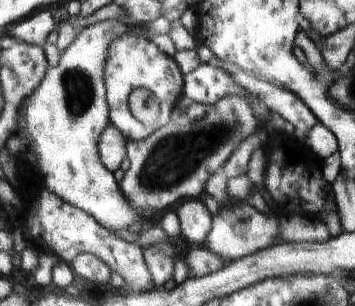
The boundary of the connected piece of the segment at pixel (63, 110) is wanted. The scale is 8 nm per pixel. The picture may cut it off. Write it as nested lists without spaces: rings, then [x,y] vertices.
[[[113,20],[101,21],[99,23],[95,23],[95,25],[91,25],[91,26],[85,28],[83,31],[81,31],[80,36],[75,40],[75,43],[73,45],[71,45],[71,47],[69,47],[69,49],[67,49],[67,51],[65,51],[65,53],[62,53],[63,57],[62,57],[61,63],[59,65],[57,65],[57,67],[50,66],[49,75],[47,75],[47,77],[45,77],[45,81],[43,81],[43,85],[41,85],[41,87],[39,87],[39,89],[37,89],[37,91],[35,91],[35,93],[33,93],[33,95],[30,96],[30,98],[27,100],[26,104],[24,105],[24,108],[22,109],[22,113],[24,114],[24,124],[20,127],[20,129],[22,130],[21,133],[24,132],[26,134],[26,137],[28,138],[28,141],[32,144],[32,147],[34,148],[36,155],[39,156],[41,173],[42,173],[41,178],[42,178],[42,181],[46,183],[47,187],[49,187],[54,193],[57,193],[57,195],[59,195],[61,198],[63,198],[64,201],[71,203],[74,207],[82,208],[84,211],[87,211],[90,215],[93,215],[93,217],[95,217],[95,219],[97,219],[99,221],[99,223],[103,224],[105,228],[108,228],[110,231],[113,231],[113,232],[127,230],[128,227],[131,227],[131,225],[135,225],[135,223],[137,223],[140,219],[143,218],[143,212],[144,212],[143,210],[140,210],[139,208],[135,207],[133,205],[133,203],[128,199],[126,194],[123,192],[121,182],[119,183],[119,181],[117,181],[117,177],[115,177],[115,173],[112,173],[104,165],[104,161],[100,155],[100,142],[101,142],[102,136],[105,134],[105,131],[110,127],[110,124],[112,123],[111,122],[111,107],[109,106],[109,103],[108,103],[109,99],[108,99],[108,87],[107,87],[107,67],[108,67],[108,63],[109,63],[110,49],[111,49],[111,47],[113,47],[113,43],[115,43],[115,41],[117,41],[117,39],[123,39],[123,37],[127,37],[127,35],[139,35],[139,37],[147,37],[146,35],[140,35],[140,34],[137,34],[133,31],[128,32],[127,27],[125,27],[126,23],[127,23],[127,21],[124,21],[121,23],[121,21],[117,21],[117,20],[115,20],[115,21],[113,21]]]

